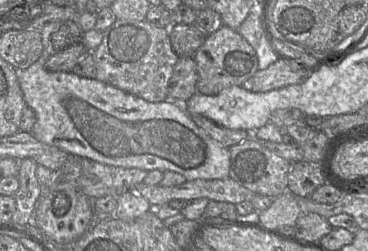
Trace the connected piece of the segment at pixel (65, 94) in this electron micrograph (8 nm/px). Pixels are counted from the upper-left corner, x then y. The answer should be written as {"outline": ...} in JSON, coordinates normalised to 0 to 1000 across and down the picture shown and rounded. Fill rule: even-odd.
{"outline":[[[133,88],[109,120],[111,159],[117,175],[117,203],[106,235],[71,275],[43,279],[43,303],[63,371],[63,390],[73,426],[84,430],[98,466],[98,482],[87,518],[92,546],[109,566],[160,590],[163,598],[217,625],[239,629],[245,637],[321,665],[340,669],[378,669],[399,685],[413,677],[473,681],[497,697],[508,721],[530,713],[606,713],[622,701],[625,681],[625,594],[606,582],[592,562],[573,550],[554,518],[541,510],[522,478],[519,462],[505,446],[497,418],[451,394],[440,406],[405,406],[375,382],[345,371],[318,347],[310,347],[285,327],[269,323],[261,311],[217,307],[198,287],[136,287],[122,275],[122,251],[133,227],[149,207],[139,179],[139,139],[155,124],[174,88]]]}

